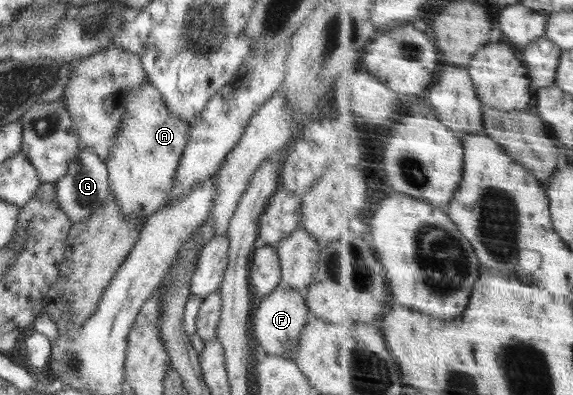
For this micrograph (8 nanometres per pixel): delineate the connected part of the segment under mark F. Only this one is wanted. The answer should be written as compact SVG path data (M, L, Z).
M283 283L278 285L270 294L260 300L258 311L252 314L251 326L254 338L258 340L258 347L272 356L293 359L298 352L298 341L306 321L310 317L309 307L303 294Z

